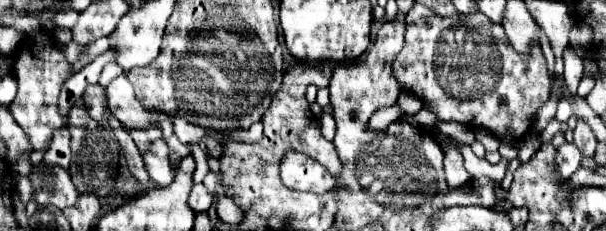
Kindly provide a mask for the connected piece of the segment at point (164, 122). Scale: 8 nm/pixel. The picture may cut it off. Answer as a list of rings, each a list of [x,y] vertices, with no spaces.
[[[119,75],[107,85],[107,109],[127,129],[145,129],[149,123],[159,123],[163,137],[173,133],[173,119],[165,113],[147,111],[135,97],[127,75]]]

